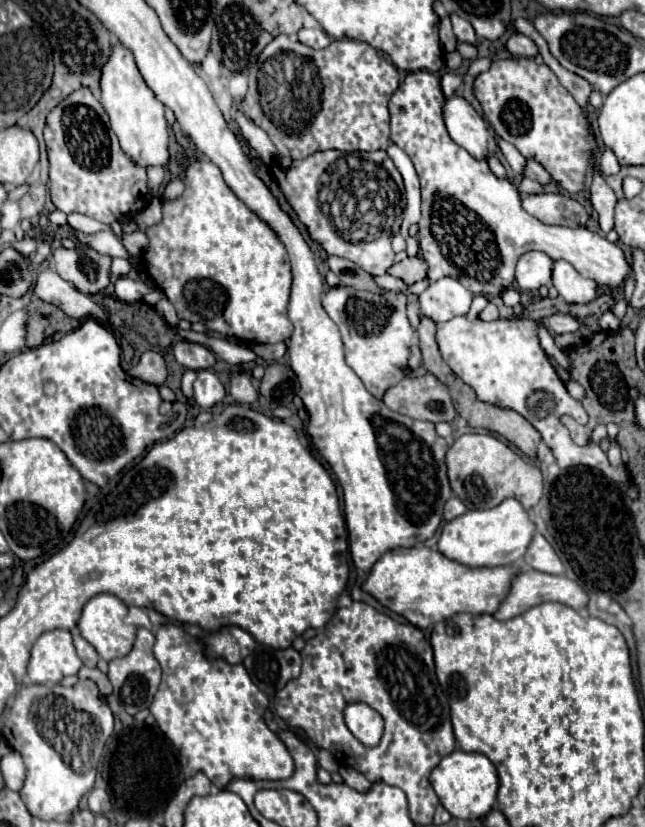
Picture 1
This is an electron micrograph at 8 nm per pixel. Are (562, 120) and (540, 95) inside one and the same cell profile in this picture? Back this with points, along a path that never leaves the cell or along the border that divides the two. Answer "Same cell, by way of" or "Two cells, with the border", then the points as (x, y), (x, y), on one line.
Same cell, by way of (557, 121), (554, 114)

